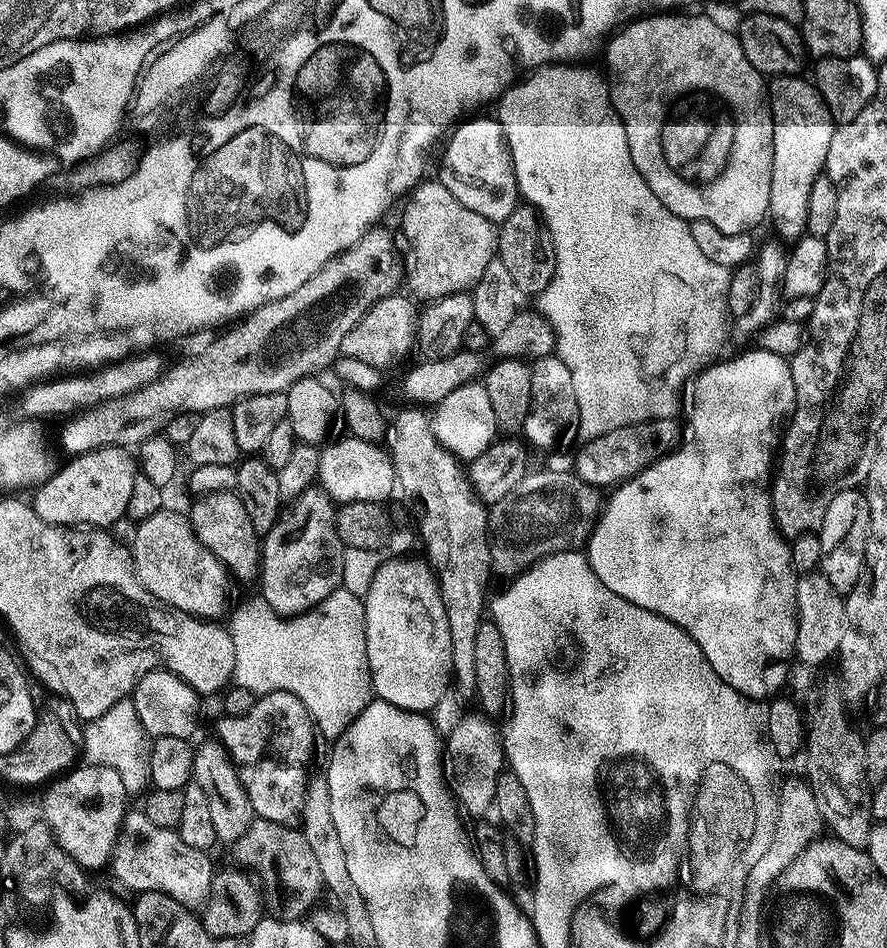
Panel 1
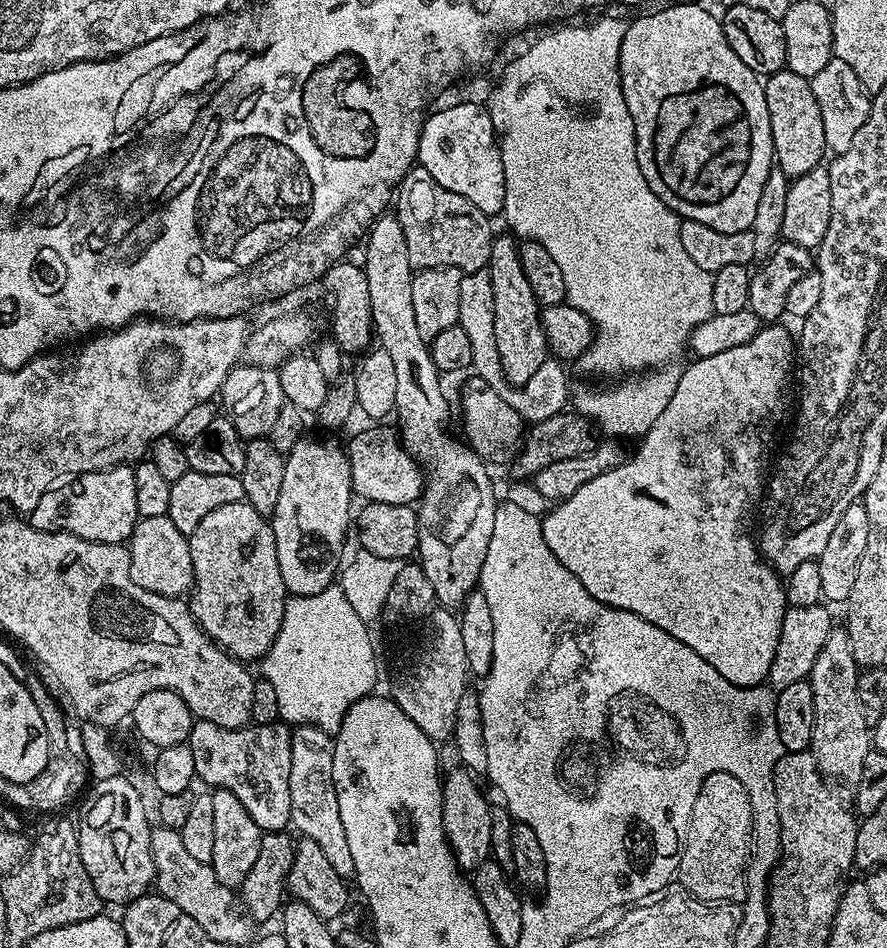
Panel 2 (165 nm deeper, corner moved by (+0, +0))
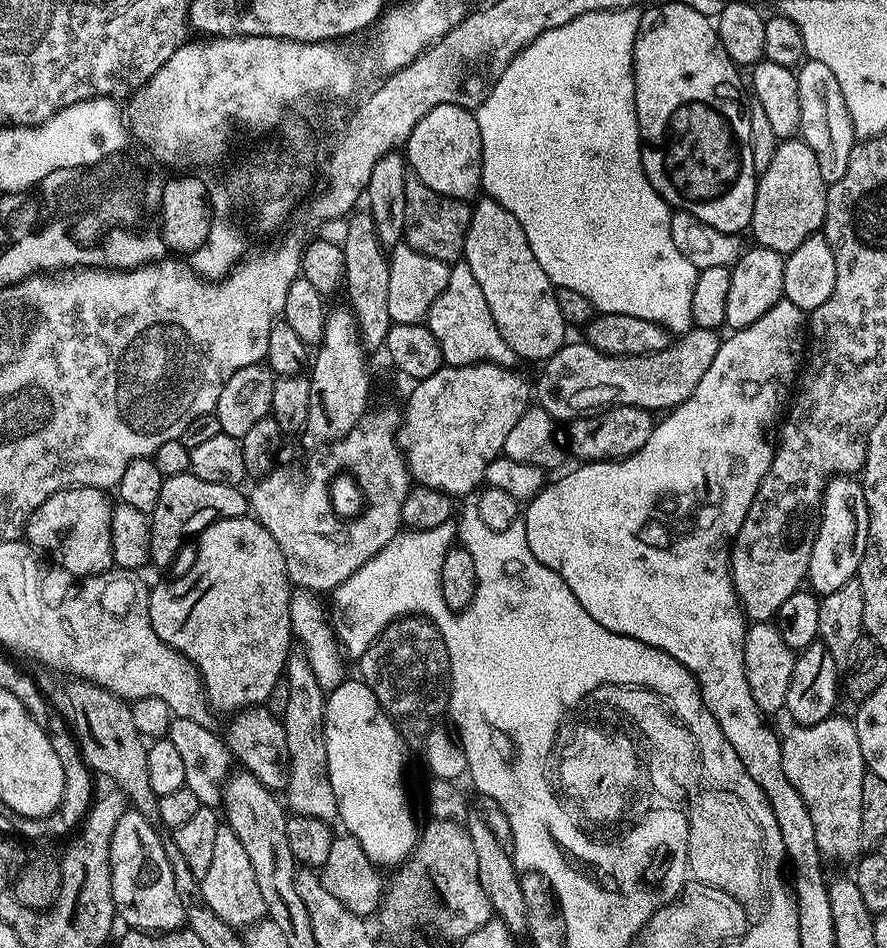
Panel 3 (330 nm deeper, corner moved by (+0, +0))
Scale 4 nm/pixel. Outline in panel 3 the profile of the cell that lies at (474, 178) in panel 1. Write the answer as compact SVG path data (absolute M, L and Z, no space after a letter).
M434 106L410 134L406 145L406 163L411 175L417 176L430 190L455 200L471 201L482 188L482 134L478 130L475 111L462 106Z

